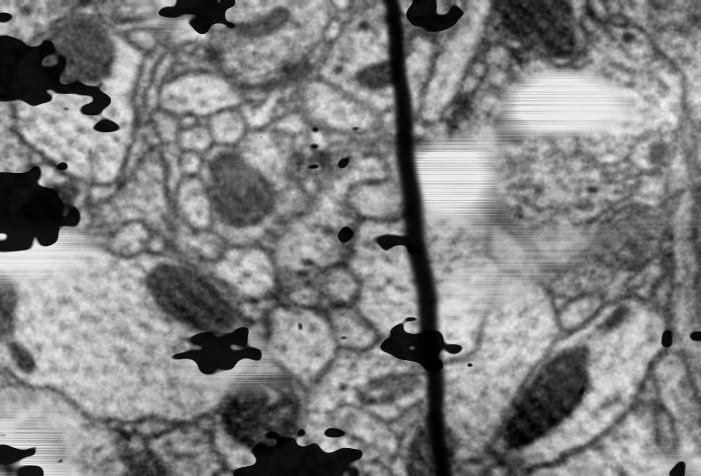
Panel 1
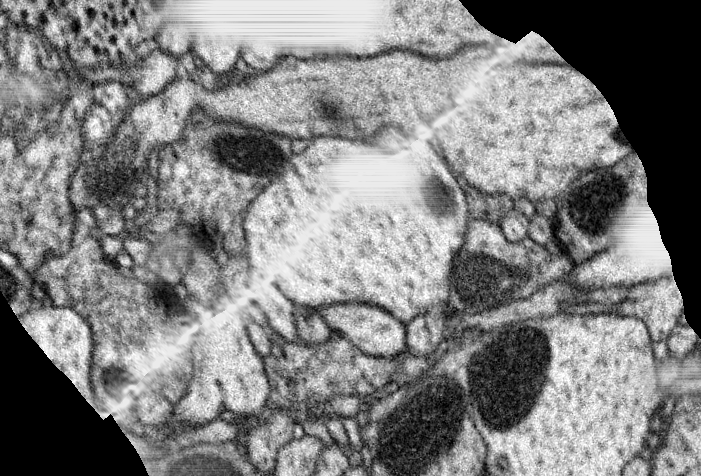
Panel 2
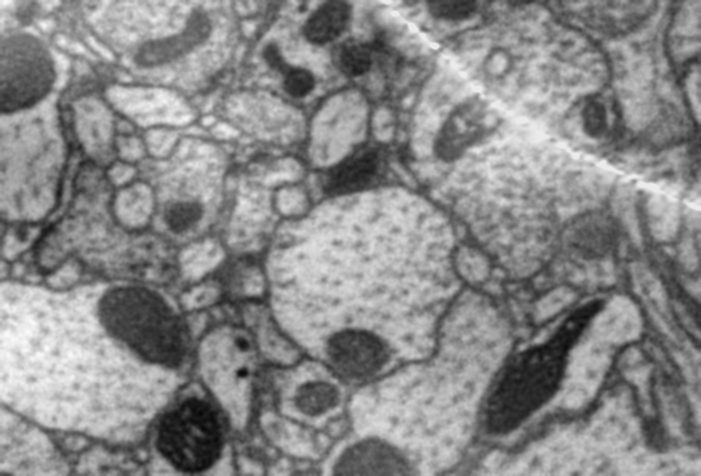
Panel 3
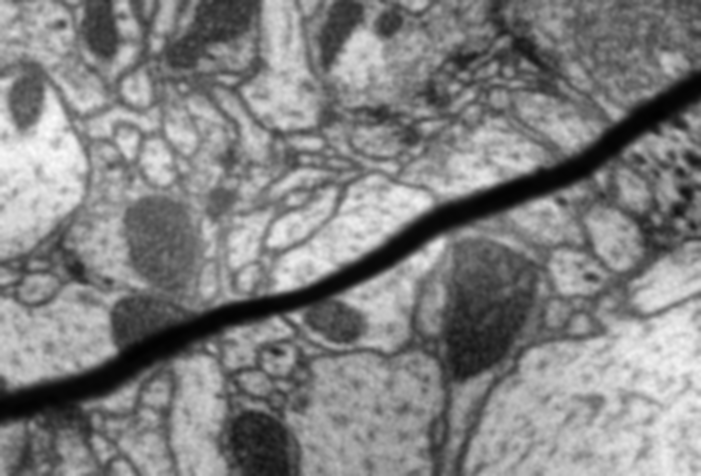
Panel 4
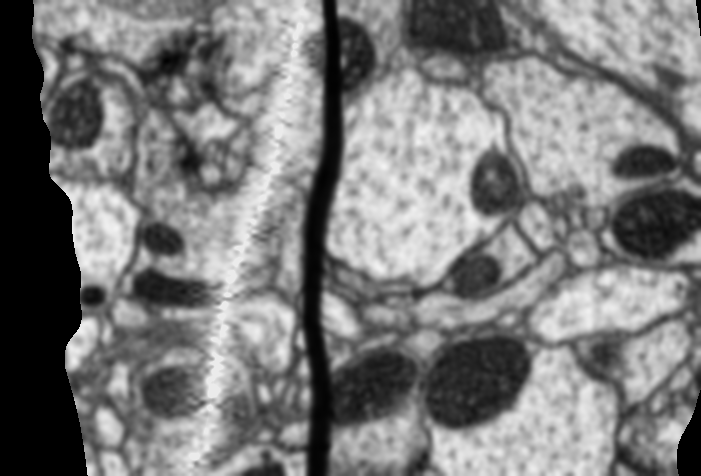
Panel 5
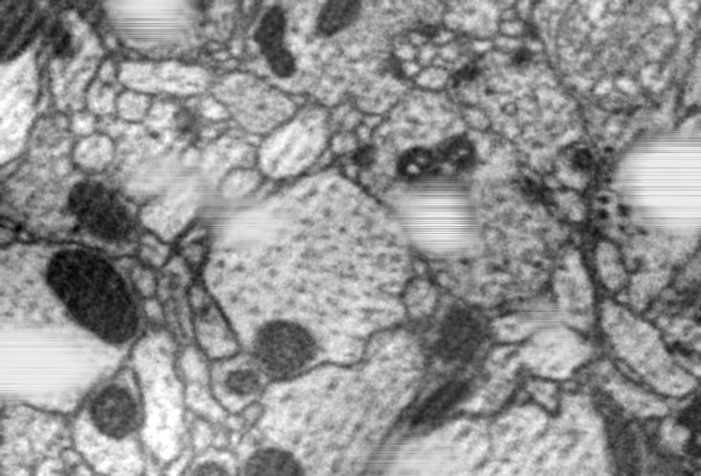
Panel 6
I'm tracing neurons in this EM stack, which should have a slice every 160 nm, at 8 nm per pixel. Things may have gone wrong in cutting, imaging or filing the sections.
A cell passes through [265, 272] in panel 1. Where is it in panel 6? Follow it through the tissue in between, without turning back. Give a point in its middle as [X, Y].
[177, 210]

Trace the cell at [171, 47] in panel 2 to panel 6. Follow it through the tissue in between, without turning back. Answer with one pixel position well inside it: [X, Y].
[610, 268]

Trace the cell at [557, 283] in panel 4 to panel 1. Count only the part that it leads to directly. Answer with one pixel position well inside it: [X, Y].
[581, 309]

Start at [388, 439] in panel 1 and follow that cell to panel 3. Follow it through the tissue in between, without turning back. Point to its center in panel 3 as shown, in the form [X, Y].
[295, 440]

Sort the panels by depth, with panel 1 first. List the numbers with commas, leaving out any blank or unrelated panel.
1, 3, 6, 5, 4, 2

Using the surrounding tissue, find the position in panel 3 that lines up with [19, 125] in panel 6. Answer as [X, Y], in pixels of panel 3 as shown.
[51, 177]

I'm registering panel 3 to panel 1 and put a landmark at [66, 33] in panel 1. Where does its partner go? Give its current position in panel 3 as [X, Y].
[8, 40]

